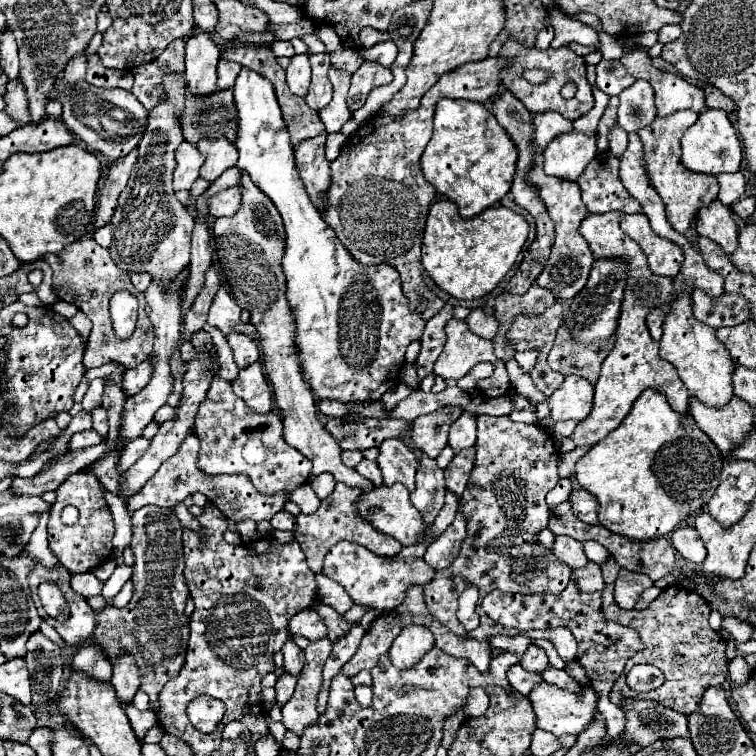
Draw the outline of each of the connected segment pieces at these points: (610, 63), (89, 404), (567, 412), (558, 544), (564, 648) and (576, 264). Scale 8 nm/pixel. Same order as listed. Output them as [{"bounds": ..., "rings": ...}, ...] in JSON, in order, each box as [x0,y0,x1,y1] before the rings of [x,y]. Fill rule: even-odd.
[{"bounds":[596,60,634,96],"rings":[[[600,60],[596,64],[596,86],[608,96],[618,96],[624,88],[628,88],[634,78],[624,70],[620,60]]]},{"bounds":[82,378,104,412],"rings":[[[96,378],[90,382],[88,392],[82,400],[82,410],[92,412],[94,408],[98,408],[102,404],[102,392],[104,392],[104,378]]]},{"bounds":[542,376,594,420],"rings":[[[566,376],[562,386],[552,394],[544,396],[542,402],[550,406],[554,420],[584,420],[592,412],[594,384],[580,376]]]},{"bounds":[552,536,588,570],"rings":[[[556,536],[556,542],[552,546],[552,552],[562,560],[566,562],[572,570],[576,568],[584,568],[588,564],[588,558],[582,550],[582,544],[576,542],[574,538],[568,538],[568,536]]]},{"bounds":[524,628,576,662],"rings":[[[556,628],[556,632],[526,632],[524,636],[532,638],[532,640],[536,640],[536,638],[550,640],[556,646],[556,650],[564,662],[572,662],[576,658],[576,640],[568,632],[568,628]]]},{"bounds":[528,148,594,300],"rings":[[[538,148],[538,160],[536,160],[536,166],[532,168],[532,172],[528,174],[528,180],[532,180],[532,184],[538,186],[542,202],[546,204],[548,214],[554,220],[556,240],[554,240],[548,264],[544,266],[542,274],[536,278],[536,284],[552,290],[556,298],[566,300],[566,298],[576,296],[584,288],[584,284],[588,280],[588,274],[590,274],[590,268],[592,268],[592,262],[594,262],[594,256],[592,256],[588,244],[586,244],[586,240],[578,232],[578,226],[588,216],[588,210],[586,210],[586,206],[580,198],[580,188],[578,188],[576,182],[556,182],[556,178],[548,178],[544,174],[540,152],[542,150]]]}]

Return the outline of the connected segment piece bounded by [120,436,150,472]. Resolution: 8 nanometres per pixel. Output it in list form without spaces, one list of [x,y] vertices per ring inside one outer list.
[[[138,436],[138,438],[130,440],[130,442],[124,446],[124,454],[122,454],[122,458],[120,458],[120,470],[122,470],[122,472],[128,470],[128,468],[148,450],[148,446],[150,446],[150,440],[144,438],[144,436]]]

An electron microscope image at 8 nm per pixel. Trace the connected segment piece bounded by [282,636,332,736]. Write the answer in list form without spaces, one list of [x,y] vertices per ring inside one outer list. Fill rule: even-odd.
[[[328,636],[312,642],[306,650],[306,664],[298,674],[298,684],[292,698],[282,706],[282,724],[286,730],[302,736],[304,730],[318,720],[318,694],[322,690],[324,660],[332,652]]]

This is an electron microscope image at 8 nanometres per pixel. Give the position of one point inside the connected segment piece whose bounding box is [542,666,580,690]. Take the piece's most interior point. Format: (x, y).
(552, 675)

